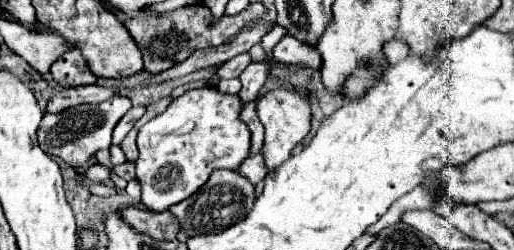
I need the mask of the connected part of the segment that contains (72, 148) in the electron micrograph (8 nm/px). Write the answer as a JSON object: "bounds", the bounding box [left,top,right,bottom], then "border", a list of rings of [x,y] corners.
{"bounds":[37,97,133,169],"border":[[[111,97],[111,99],[97,103],[97,105],[79,105],[79,107],[71,107],[67,111],[61,111],[61,113],[47,113],[39,125],[39,131],[37,131],[39,147],[43,147],[43,151],[47,155],[63,159],[73,169],[83,167],[89,163],[89,159],[97,151],[111,147],[111,133],[113,133],[115,125],[119,123],[119,119],[131,107],[133,107],[131,99]]]}

